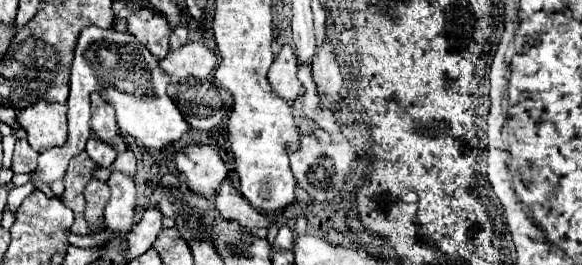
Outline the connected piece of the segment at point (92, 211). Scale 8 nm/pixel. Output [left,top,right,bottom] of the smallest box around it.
[85,180,109,226]

